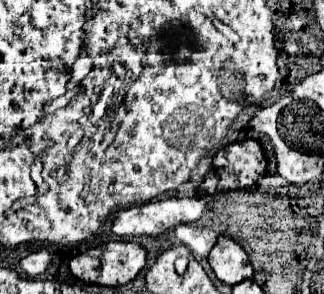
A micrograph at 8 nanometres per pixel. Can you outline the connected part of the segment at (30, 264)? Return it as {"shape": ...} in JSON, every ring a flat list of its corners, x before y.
{"shape":[[45,249,29,253,25,259,21,259,21,269,25,271,27,277,39,277,49,269,49,265,51,265,51,255]]}

